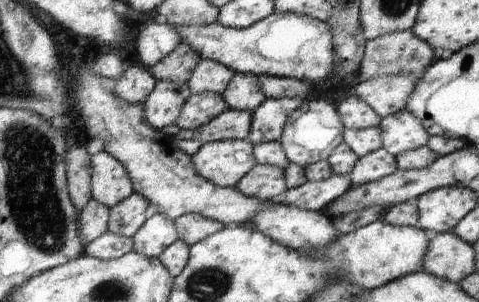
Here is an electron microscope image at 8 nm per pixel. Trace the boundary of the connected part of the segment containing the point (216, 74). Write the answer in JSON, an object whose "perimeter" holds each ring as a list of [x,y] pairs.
{"perimeter":[[[201,59],[186,84],[192,94],[202,92],[222,94],[231,83],[234,74],[235,71],[220,63]]]}

